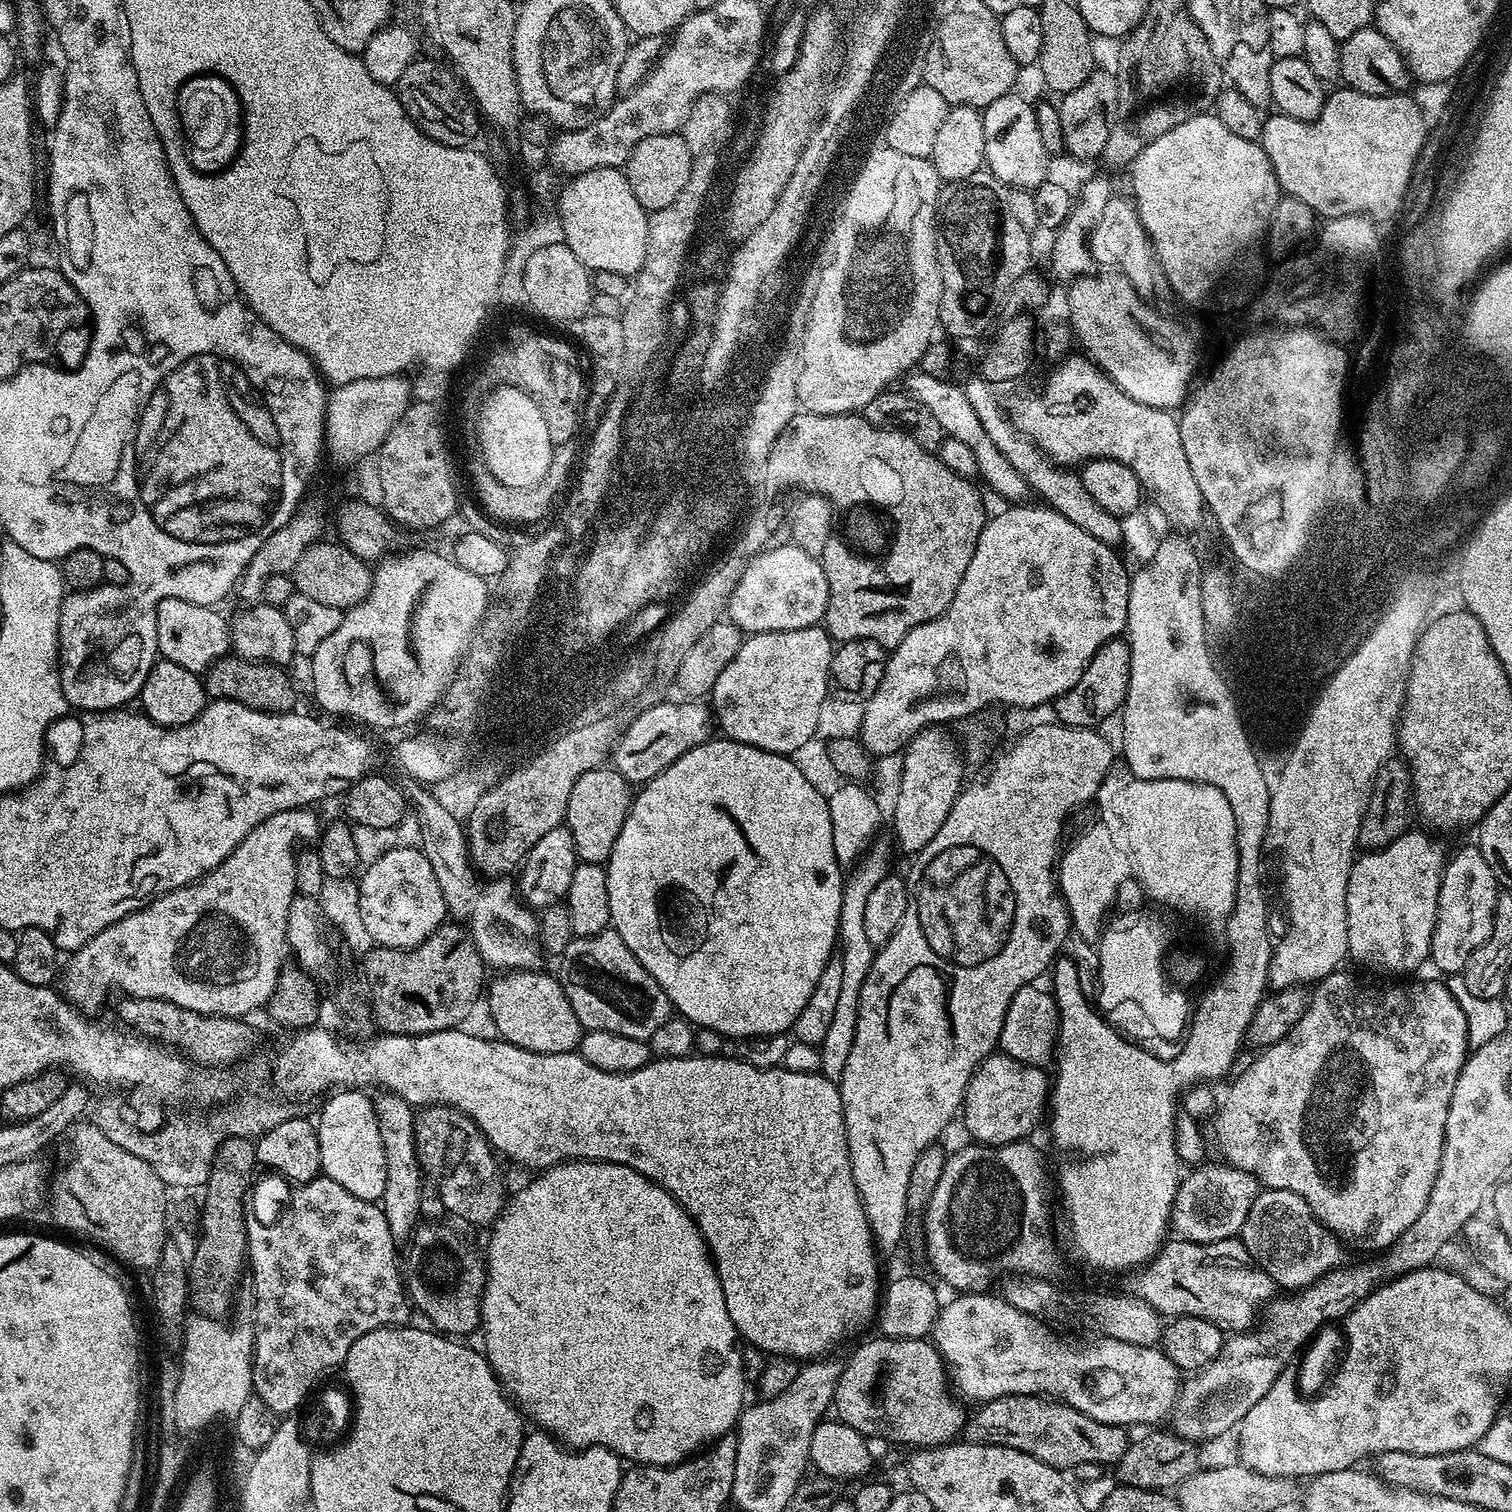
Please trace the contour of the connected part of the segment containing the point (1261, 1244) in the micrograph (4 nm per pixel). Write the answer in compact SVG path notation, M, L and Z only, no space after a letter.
M1274 1188L1261 1191L1251 1206L1245 1225L1242 1226L1238 1236L1239 1239L1248 1236L1248 1244L1256 1244L1256 1256L1260 1256L1260 1260L1264 1260L1264 1264L1260 1268L1266 1270L1266 1274L1270 1274L1273 1285L1280 1287L1281 1284L1284 1288L1292 1288L1288 1290L1309 1288L1315 1280L1321 1280L1327 1272L1333 1272L1335 1268L1339 1268L1345 1263L1344 1252L1340 1249L1341 1237L1327 1228L1313 1214L1306 1198L1298 1198L1298 1194L1294 1194L1290 1190Z

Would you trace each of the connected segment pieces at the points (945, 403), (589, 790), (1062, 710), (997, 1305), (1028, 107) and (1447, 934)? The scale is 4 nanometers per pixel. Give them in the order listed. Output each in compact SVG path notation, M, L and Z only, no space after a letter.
M918 370L909 373L905 377L905 382L904 388L908 395L918 401L920 405L925 406L930 414L933 414L938 424L942 426L945 435L951 440L964 442L966 446L969 446L974 458L978 461L979 477L985 480L992 491L1000 497L1008 499L1008 502L1020 502L1027 497L1025 494L1029 493L1029 486L986 435L984 427L961 385L954 385L949 379L926 375Z
M608 766L590 770L574 782L564 818L574 838L577 857L583 863L607 865L614 842L618 842L618 834L622 834L622 824L626 822L633 799L634 792L628 781Z
M1117 638L1102 645L1098 654L1086 666L1082 678L1066 694L1062 694L1054 702L1055 719L1071 728L1099 727L1100 722L1108 719L1124 707L1124 699L1130 686L1130 654L1127 643Z
M991 1291L965 1292L953 1297L949 1304L947 1301L941 1307L930 1339L944 1360L951 1387L965 1401L987 1402L1003 1396L1041 1395L1066 1403L1098 1422L1121 1426L1156 1426L1159 1420L1167 1421L1171 1417L1176 1399L1180 1397L1182 1373L1174 1366L1174 1362L1170 1362L1170 1358L1166 1358L1163 1347L1134 1346L1109 1336L1075 1344L1072 1340L1059 1340L1054 1333L1047 1332L1039 1319L1015 1309L1000 1294Z
M1011 90L982 108L986 134L984 162L987 171L992 171L993 178L1009 184L1009 189L1034 190L1049 179L1050 154L1046 146L1042 146L1042 133L1038 130L1038 118L1033 101L1023 100L1016 94Z
M1479 847L1460 848L1456 853L1451 853L1450 859L1444 865L1444 877L1438 890L1438 918L1434 926L1434 938L1430 953L1431 963L1436 963L1436 968L1443 974L1463 973L1466 962L1474 950L1478 950L1492 936L1492 927L1496 917L1496 898L1498 885L1494 870L1490 870L1490 862L1480 853Z

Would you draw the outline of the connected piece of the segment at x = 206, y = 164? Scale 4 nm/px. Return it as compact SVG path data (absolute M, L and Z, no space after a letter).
M206 74L194 80L192 75L183 77L180 85L175 88L174 114L172 126L178 126L180 134L190 134L190 138L182 138L176 145L178 150L194 150L194 154L182 158L182 163L187 165L188 173L208 172L214 174L218 170L228 168L238 150L242 150L244 142L238 132L238 118L246 114L244 100L240 90L234 88L234 82L227 74Z

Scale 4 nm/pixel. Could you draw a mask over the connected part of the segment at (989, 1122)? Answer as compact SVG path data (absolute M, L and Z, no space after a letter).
M997 1050L976 1067L962 1105L962 1120L978 1144L1014 1144L1023 1141L1046 1116L1050 1076L1044 1068L1023 1064Z

